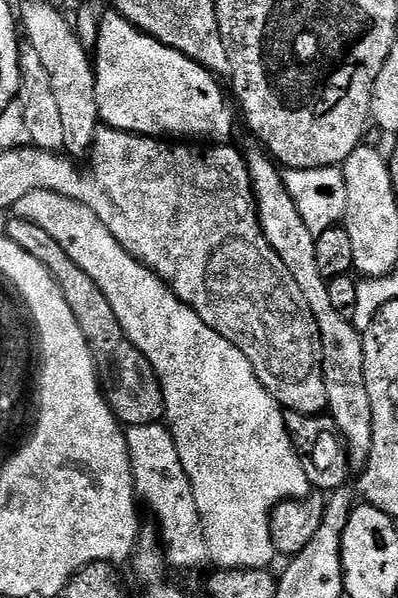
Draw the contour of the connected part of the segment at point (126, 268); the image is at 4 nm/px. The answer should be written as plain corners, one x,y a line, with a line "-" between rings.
32,190
29,196
25,196
22,201
25,210
25,216
33,224
41,224
41,228
45,228
45,232
49,232
49,236
53,236
53,240
57,240
65,248
65,252
74,257
75,262
88,274
97,286
101,288
101,292
105,292
105,296
109,300
109,304
113,304
113,312
119,317
123,324
123,329
127,332
127,339
135,343
138,348
149,360
149,364
155,369
155,374
159,377
159,383
163,389
165,396
165,415
166,425
171,431
173,440
177,444
177,456
181,456
181,464
185,464
185,472
191,481
193,488
193,500
197,500
197,512
203,521
203,540
209,548
209,556
211,562
216,567
224,570
261,570
270,567
270,563
277,558
277,553
274,548
273,540
270,538
270,522
271,511
275,509
280,502
289,501
291,499
302,499
312,493
313,487
309,476
305,476
305,468
301,464
299,454
295,450
294,444
291,442
291,437
287,431
285,424
284,409
280,406
279,401
266,390
261,384
261,380
255,375
253,364
249,364
249,360
245,356
245,352
241,352
241,348
237,348
229,340
225,340
220,336
215,329
209,324
205,324
205,320
201,320
201,316
197,316
197,312
193,312
193,308
189,308
182,300
175,295
171,287
163,282
159,277
152,272
150,268
139,262
133,255
125,249
112,236
109,228
105,228
105,224
101,224
101,220
93,211
84,204
72,198
66,198
60,194
54,194
51,190

